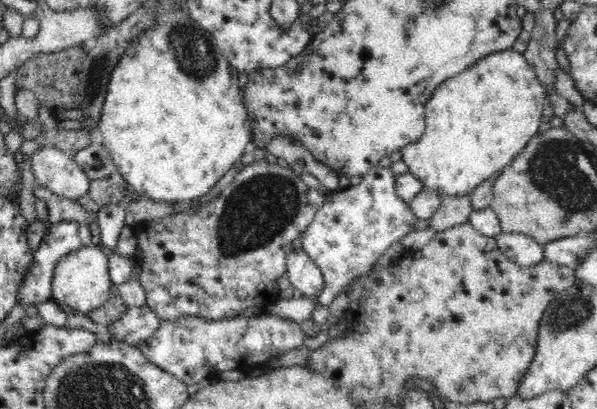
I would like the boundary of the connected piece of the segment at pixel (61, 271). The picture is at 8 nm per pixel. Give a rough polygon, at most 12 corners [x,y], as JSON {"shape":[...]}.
{"shape":[[90,244],[56,264],[52,301],[88,314],[114,283],[109,258]]}

